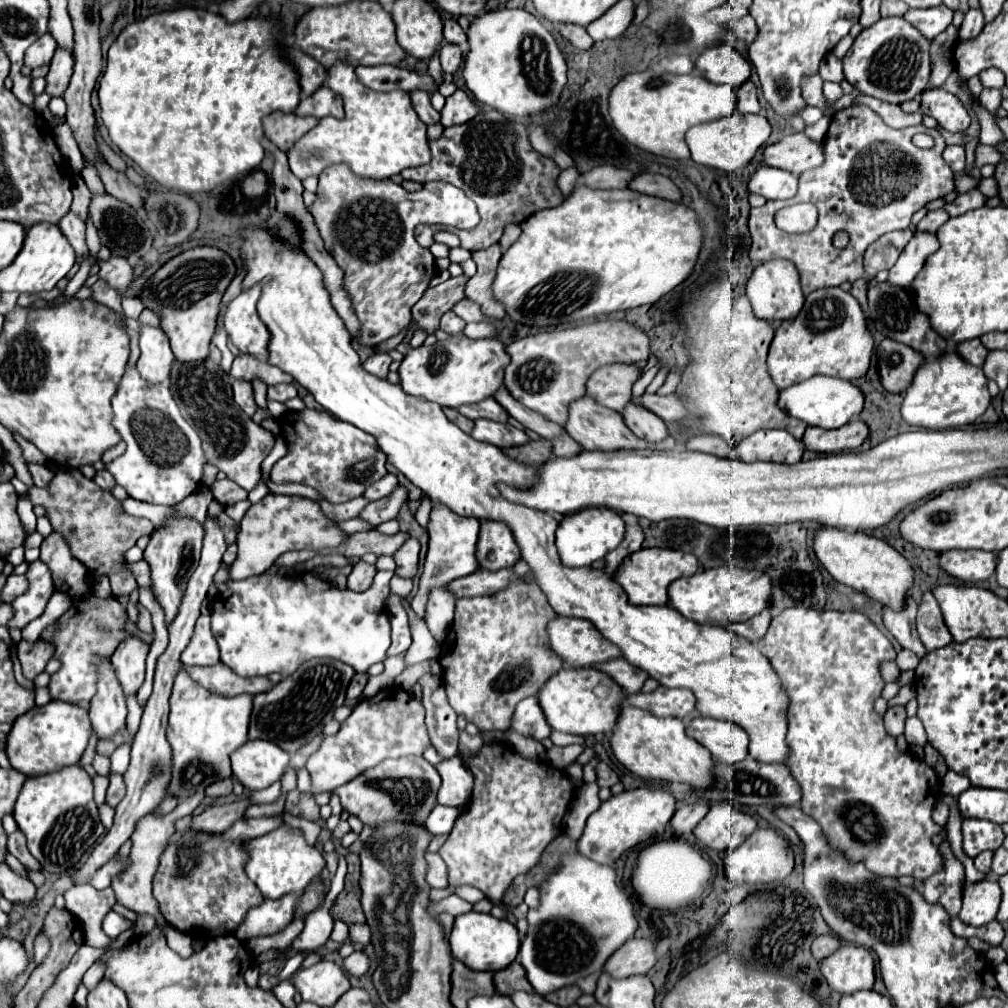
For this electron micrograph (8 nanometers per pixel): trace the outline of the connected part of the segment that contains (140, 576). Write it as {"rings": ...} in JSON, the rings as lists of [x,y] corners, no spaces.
{"rings":[[[144,559],[136,561],[136,563],[128,563],[126,569],[136,577],[140,587],[150,587],[150,567],[148,567],[148,563]]]}

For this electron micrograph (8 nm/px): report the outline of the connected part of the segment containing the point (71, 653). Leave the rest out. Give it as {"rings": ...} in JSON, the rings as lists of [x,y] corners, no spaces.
{"rings":[[[50,533],[42,547],[40,547],[40,559],[50,567],[52,579],[54,579],[54,591],[60,591],[72,599],[72,605],[60,619],[50,623],[40,639],[48,641],[54,645],[54,659],[62,663],[62,667],[50,677],[50,695],[52,699],[60,699],[66,703],[80,703],[80,701],[90,701],[96,695],[96,683],[100,679],[98,665],[104,657],[110,657],[116,647],[132,635],[126,631],[126,609],[116,597],[100,599],[94,593],[92,583],[88,583],[88,567],[72,557],[70,545],[60,533]]]}

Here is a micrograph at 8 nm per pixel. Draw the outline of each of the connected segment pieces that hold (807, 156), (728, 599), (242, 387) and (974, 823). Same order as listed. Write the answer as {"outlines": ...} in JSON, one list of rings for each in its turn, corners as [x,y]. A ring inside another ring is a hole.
{"outlines":[[[[792,133],[778,143],[772,143],[764,149],[762,163],[782,171],[800,175],[808,169],[818,167],[824,161],[822,145],[810,141],[804,133]]],[[[716,567],[692,577],[682,577],[670,583],[668,587],[668,605],[682,613],[694,623],[708,625],[728,625],[736,621],[748,621],[764,607],[768,607],[772,597],[772,581],[768,575],[756,569],[738,569],[738,567]]],[[[234,381],[232,383],[232,389],[234,389],[234,401],[242,407],[242,411],[252,417],[256,413],[256,401],[254,401],[254,391],[252,391],[252,383],[248,381]]],[[[964,819],[962,821],[962,837],[964,837],[964,853],[968,857],[976,857],[984,849],[998,849],[1004,841],[1004,831],[996,823],[988,823],[982,819]]]]}

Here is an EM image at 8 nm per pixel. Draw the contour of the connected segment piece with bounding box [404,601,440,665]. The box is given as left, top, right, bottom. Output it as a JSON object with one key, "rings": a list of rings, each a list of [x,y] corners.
{"rings":[[[404,601],[404,607],[408,611],[408,617],[410,617],[410,631],[412,631],[412,645],[408,649],[408,655],[406,655],[406,665],[414,665],[414,663],[420,663],[420,661],[428,661],[428,659],[434,659],[436,653],[438,653],[438,643],[434,641],[434,637],[430,635],[430,631],[426,629],[424,621],[418,619],[414,615],[414,611],[410,609],[410,605]]]}

